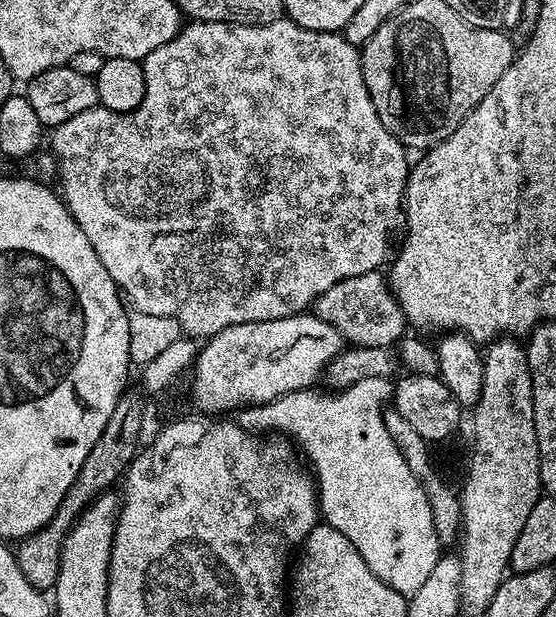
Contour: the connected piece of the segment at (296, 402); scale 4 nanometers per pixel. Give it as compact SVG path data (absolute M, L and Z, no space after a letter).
M382 377L362 378L349 388L339 391L316 391L291 392L269 404L241 408L238 423L247 432L255 433L256 428L277 428L285 432L280 433L285 437L293 436L296 439L295 447L300 447L305 458L316 467L314 483L323 523L334 526L338 534L350 538L354 550L362 554L362 562L374 570L376 577L407 598L425 584L430 570L434 570L434 562L440 560L442 545L435 534L430 503L427 502L423 486L418 478L410 474L405 459L383 425L386 397L390 392L389 381Z

